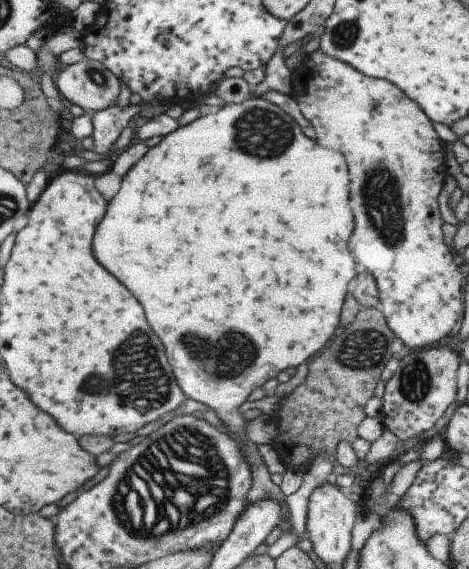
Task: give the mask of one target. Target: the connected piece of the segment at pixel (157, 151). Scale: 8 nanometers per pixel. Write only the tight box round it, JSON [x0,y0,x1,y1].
[94,96,354,421]

